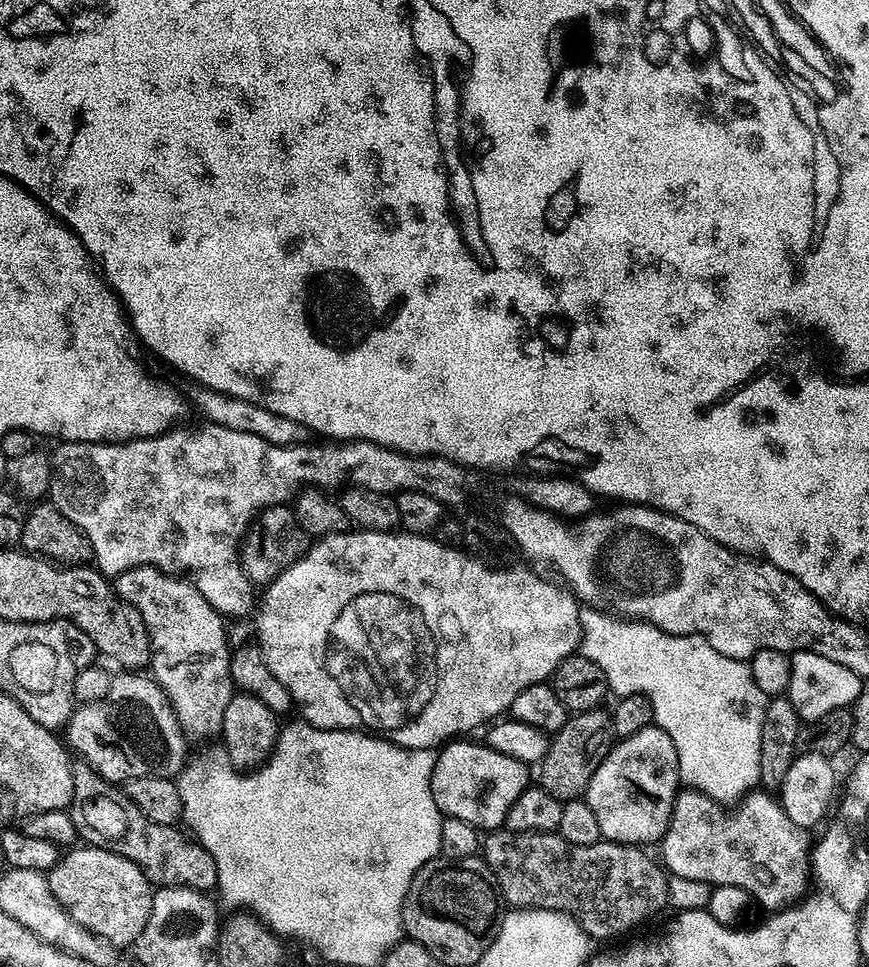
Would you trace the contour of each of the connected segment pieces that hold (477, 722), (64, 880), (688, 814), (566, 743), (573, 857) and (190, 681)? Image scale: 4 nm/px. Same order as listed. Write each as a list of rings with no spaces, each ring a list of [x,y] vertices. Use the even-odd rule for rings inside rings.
[[[349,530],[346,532],[334,532],[331,536],[325,536],[317,539],[315,543],[309,547],[302,558],[298,558],[298,562],[294,562],[282,574],[278,574],[278,578],[272,581],[263,589],[264,601],[259,601],[256,616],[256,636],[262,654],[266,658],[266,666],[270,666],[270,670],[277,676],[278,682],[282,682],[282,686],[286,686],[286,690],[290,690],[290,698],[293,705],[298,706],[298,712],[302,715],[303,723],[313,724],[315,728],[325,728],[326,730],[339,730],[339,732],[362,732],[371,734],[379,739],[388,740],[392,744],[397,744],[400,748],[431,748],[439,749],[445,742],[451,741],[453,738],[459,737],[461,734],[468,734],[471,728],[483,729],[489,722],[495,721],[497,718],[503,717],[505,713],[511,709],[514,698],[518,698],[518,694],[522,694],[522,690],[526,690],[526,686],[534,686],[535,684],[543,684],[555,672],[556,667],[573,655],[581,647],[582,633],[580,630],[580,610],[581,605],[575,596],[567,587],[555,584],[552,580],[547,580],[544,576],[539,576],[536,572],[531,572],[528,568],[516,568],[517,566],[493,566],[491,563],[485,562],[475,555],[469,554],[467,551],[461,550],[459,547],[451,544],[443,544],[439,538],[433,538],[431,535],[416,536],[412,532],[403,530],[393,530],[390,532],[365,532],[363,530]]]
[[[76,846],[65,851],[46,875],[54,898],[58,898],[78,926],[117,950],[123,950],[127,944],[135,945],[142,926],[146,926],[146,918],[150,918],[154,891],[137,864],[105,848]]]
[[[681,790],[676,793],[668,829],[658,842],[661,856],[659,859],[672,876],[702,882],[709,886],[718,884],[738,886],[746,890],[748,897],[755,903],[757,900],[762,907],[768,908],[767,910],[780,910],[799,901],[809,891],[810,840],[808,844],[808,836],[810,836],[809,829],[790,822],[779,799],[767,791],[753,790],[735,806],[725,806],[701,792]]]
[[[599,707],[569,715],[562,730],[554,733],[546,758],[538,765],[539,787],[545,788],[562,802],[581,799],[587,793],[590,778],[594,778],[594,770],[602,766],[615,740],[611,711]]]
[[[506,826],[489,831],[482,840],[482,859],[494,874],[503,903],[509,909],[565,912],[576,919],[580,929],[593,941],[624,936],[669,907],[669,877],[665,869],[644,852],[647,851],[635,844],[616,844],[603,838],[594,846],[574,846],[574,842],[566,842],[566,838],[556,832],[512,832]]]
[[[138,566],[115,577],[118,593],[146,622],[152,643],[150,675],[168,695],[185,737],[212,736],[220,732],[226,706],[234,695],[229,676],[232,652],[228,648],[228,632],[221,616],[196,589],[191,579],[160,568]]]

